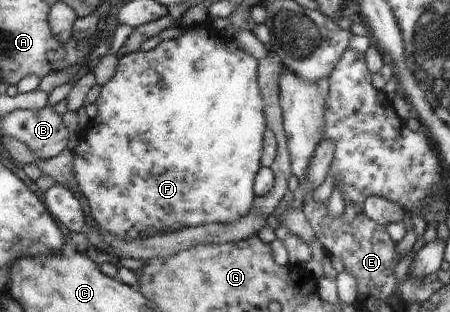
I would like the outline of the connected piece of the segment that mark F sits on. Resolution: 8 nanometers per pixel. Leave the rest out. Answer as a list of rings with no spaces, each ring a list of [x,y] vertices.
[[[211,21],[184,28],[180,37],[163,41],[151,51],[138,51],[123,56],[115,76],[103,87],[96,103],[99,106],[99,114],[93,119],[94,126],[88,129],[88,134],[81,137],[80,145],[75,149],[74,169],[78,175],[80,187],[90,199],[94,217],[100,227],[108,229],[112,235],[118,235],[122,239],[138,239],[138,237],[156,236],[162,232],[178,232],[188,227],[199,227],[208,223],[233,223],[243,219],[244,215],[250,214],[257,198],[255,179],[263,168],[265,147],[263,140],[268,130],[264,116],[264,103],[258,89],[258,59],[239,48],[232,38],[219,34]]]

